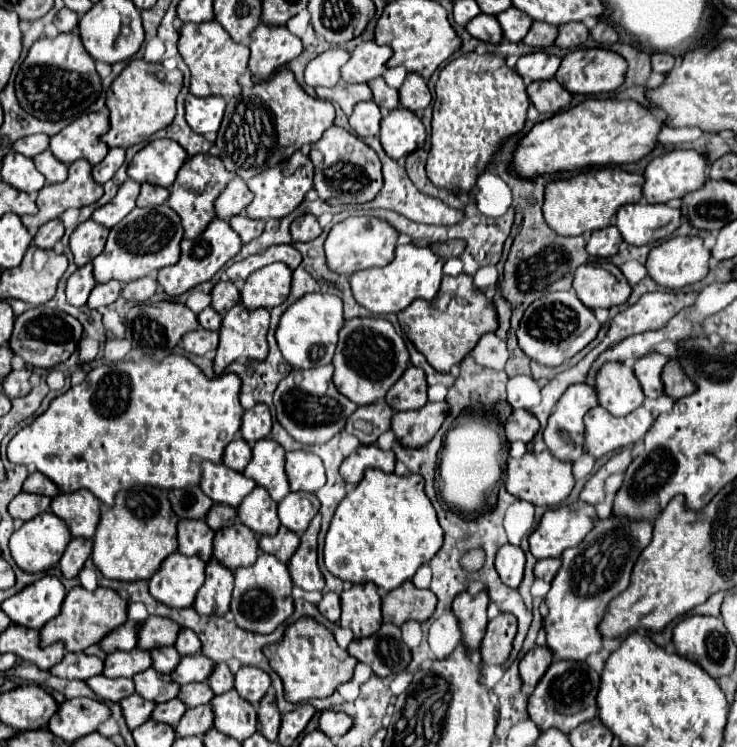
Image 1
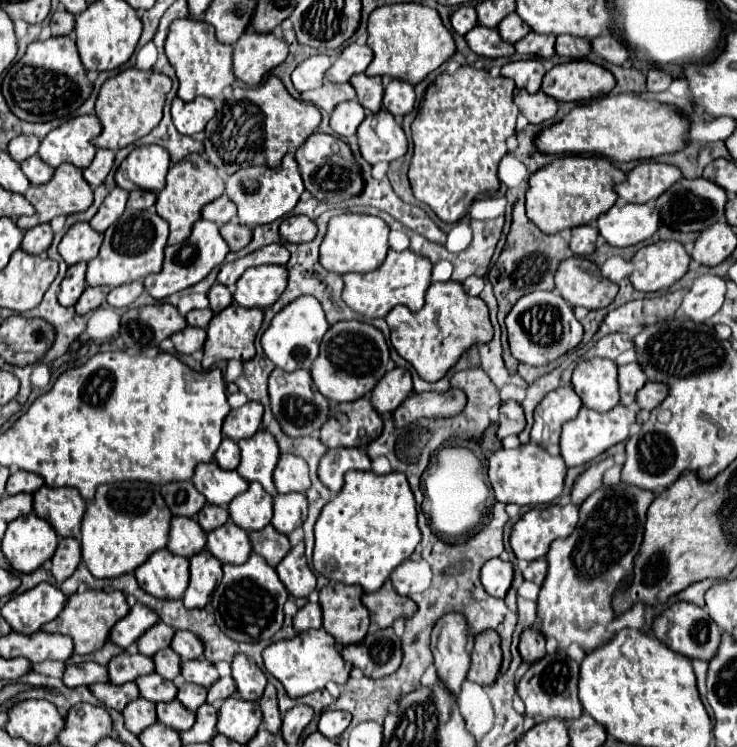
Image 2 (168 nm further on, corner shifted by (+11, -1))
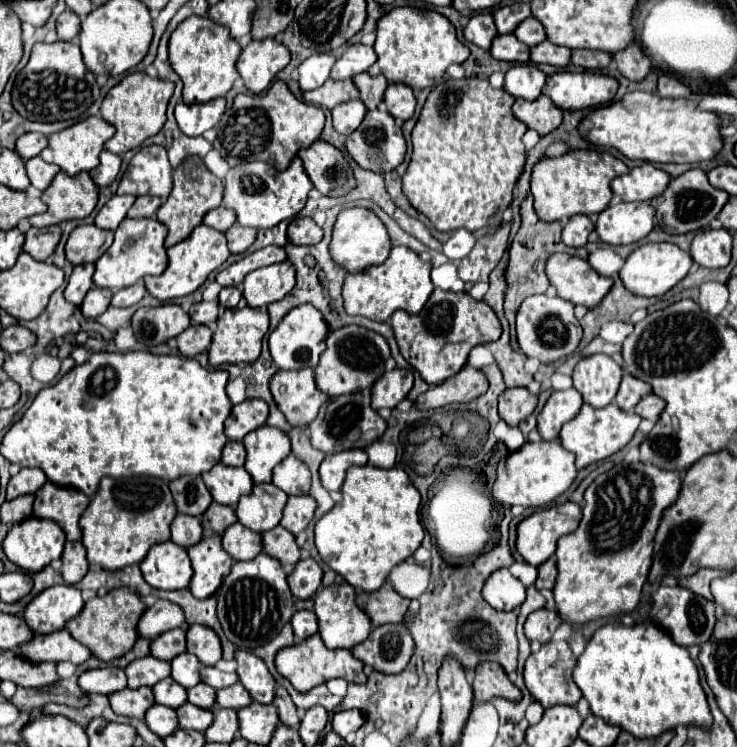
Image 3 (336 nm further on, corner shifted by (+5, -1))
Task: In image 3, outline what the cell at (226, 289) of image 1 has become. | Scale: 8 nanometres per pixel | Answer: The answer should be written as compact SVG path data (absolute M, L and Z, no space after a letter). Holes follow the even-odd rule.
M224 287L224 289L220 291L220 305L222 305L224 309L236 307L236 305L240 303L240 299L242 299L242 293L240 293L238 287Z

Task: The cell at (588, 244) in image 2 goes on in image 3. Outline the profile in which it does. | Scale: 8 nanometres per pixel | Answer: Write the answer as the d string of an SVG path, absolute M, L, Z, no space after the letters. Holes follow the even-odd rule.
M574 215L574 219L568 219L568 223L562 229L562 241L568 247L584 247L592 231L594 225L586 215Z

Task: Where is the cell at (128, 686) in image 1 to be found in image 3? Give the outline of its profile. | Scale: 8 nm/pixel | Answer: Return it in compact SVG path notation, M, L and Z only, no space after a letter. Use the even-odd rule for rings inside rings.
M150 687L126 689L118 691L118 695L110 695L110 705L116 715L124 715L130 719L144 719L144 713L154 705L154 695Z

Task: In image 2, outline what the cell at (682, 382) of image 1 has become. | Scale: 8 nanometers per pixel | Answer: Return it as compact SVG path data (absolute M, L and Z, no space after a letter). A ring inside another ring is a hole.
M648 381L640 393L638 393L638 405L644 409L644 411L652 411L656 405L660 405L668 395L668 387L664 383L652 383Z

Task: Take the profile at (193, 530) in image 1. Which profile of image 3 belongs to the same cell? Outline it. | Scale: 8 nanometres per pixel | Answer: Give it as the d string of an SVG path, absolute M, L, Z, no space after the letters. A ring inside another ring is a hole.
M176 515L172 521L172 541L180 547L190 547L202 539L202 523L192 515Z

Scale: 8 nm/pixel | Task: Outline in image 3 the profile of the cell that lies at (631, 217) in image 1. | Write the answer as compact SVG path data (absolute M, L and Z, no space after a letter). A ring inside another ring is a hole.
M616 203L598 213L596 233L610 245L630 245L646 237L654 227L650 203Z

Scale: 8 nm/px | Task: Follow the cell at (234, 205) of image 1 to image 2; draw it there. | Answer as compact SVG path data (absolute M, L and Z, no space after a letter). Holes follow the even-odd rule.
M220 195L218 199L214 199L212 203L208 203L202 209L202 217L208 221L214 221L218 225L232 221L234 215L236 215L236 205L228 199L228 195Z

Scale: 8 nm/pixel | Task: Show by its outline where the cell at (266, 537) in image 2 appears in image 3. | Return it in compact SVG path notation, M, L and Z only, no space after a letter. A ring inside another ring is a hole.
M282 525L262 533L264 551L278 559L282 565L296 565L300 561L300 547L296 545L296 539L290 531L286 531Z

